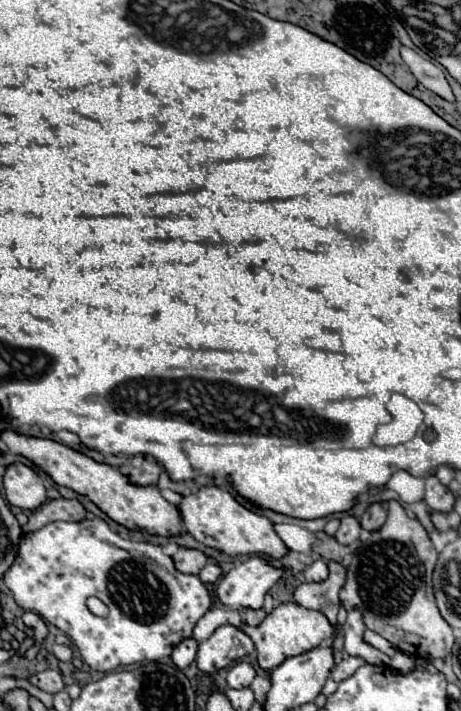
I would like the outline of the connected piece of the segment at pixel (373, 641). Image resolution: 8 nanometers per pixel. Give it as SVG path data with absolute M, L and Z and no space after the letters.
M366 631L366 641L372 645L372 647L376 647L376 649L380 649L382 653L386 653L388 657L392 657L394 653L396 653L396 649L384 639L384 637L380 637L380 635L376 635L374 631Z

